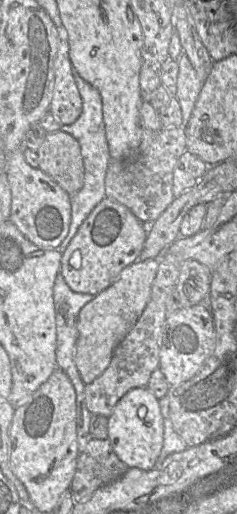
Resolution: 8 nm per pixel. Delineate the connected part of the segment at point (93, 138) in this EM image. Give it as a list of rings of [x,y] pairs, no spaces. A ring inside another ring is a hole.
[[[74,69],[73,76],[82,98],[82,112],[73,124],[67,126],[62,125],[61,131],[72,135],[80,145],[84,162],[84,183],[83,187],[71,196],[71,222],[69,232],[60,246],[56,248],[61,253],[70,244],[80,225],[105,198],[105,177],[111,161],[103,121],[101,95],[95,87],[86,82]]]

